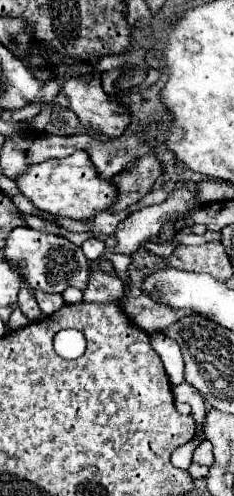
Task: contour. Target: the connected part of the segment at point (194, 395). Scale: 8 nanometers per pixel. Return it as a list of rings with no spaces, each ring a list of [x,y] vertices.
[[[181,383],[181,385],[175,385],[173,387],[173,395],[175,395],[175,401],[185,401],[185,403],[193,407],[191,415],[197,421],[197,431],[202,429],[206,408],[204,399],[199,391],[188,383]]]

